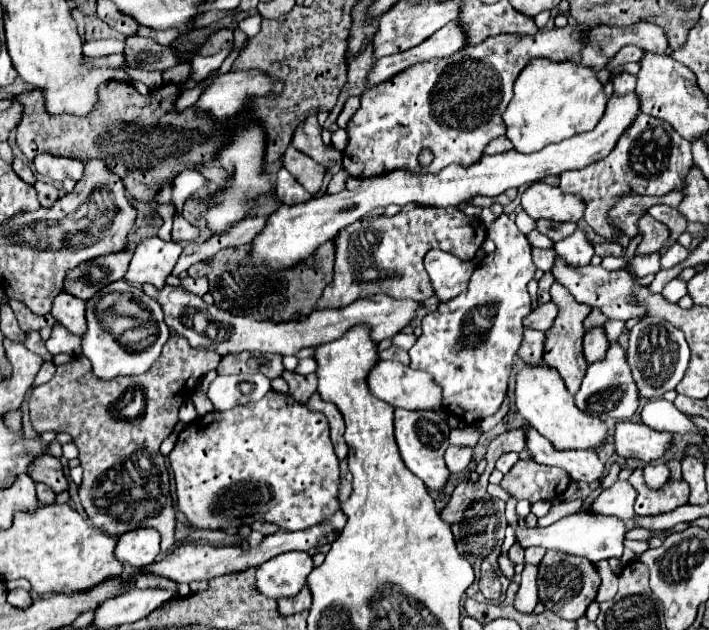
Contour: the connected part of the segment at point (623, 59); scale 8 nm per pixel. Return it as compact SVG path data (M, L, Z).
M632 45L622 47L622 49L608 61L606 69L612 71L612 69L616 69L616 67L620 67L620 65L630 63L630 61L640 61L640 55L642 55L642 49L638 49L638 47L632 47Z

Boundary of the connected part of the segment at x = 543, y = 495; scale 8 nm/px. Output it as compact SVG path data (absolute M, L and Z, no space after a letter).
M532 459L516 461L514 467L504 475L500 485L518 501L528 499L530 503L536 501L550 501L560 497L570 483L570 475L564 469L538 465Z

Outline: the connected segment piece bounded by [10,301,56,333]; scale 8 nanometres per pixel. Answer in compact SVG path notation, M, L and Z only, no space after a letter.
M10 301L10 307L14 309L16 319L20 323L20 329L24 333L40 331L42 327L54 327L56 325L56 319L50 313L46 313L46 315L35 315L22 301Z

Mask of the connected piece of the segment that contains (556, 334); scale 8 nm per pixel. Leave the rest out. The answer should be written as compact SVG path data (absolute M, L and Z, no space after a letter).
M554 283L550 287L550 295L552 295L552 303L558 307L558 317L554 319L554 325L546 331L546 341L544 341L544 363L554 367L560 377L564 379L566 383L566 389L568 393L576 395L576 391L580 389L580 383L582 383L582 377L584 377L584 371L588 367L588 363L584 363L584 357L580 355L580 339L584 335L584 327L582 327L582 321L584 317L590 313L590 307L584 307L582 303L578 303L572 293L562 287L560 283Z

